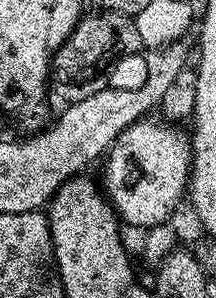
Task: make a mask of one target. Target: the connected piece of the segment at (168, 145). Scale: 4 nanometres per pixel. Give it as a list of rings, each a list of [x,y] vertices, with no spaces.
[[[146,118],[135,122],[109,149],[104,157],[103,191],[113,211],[133,228],[148,230],[166,223],[186,195],[189,173],[193,167],[193,142],[181,126],[166,126],[160,119]]]

